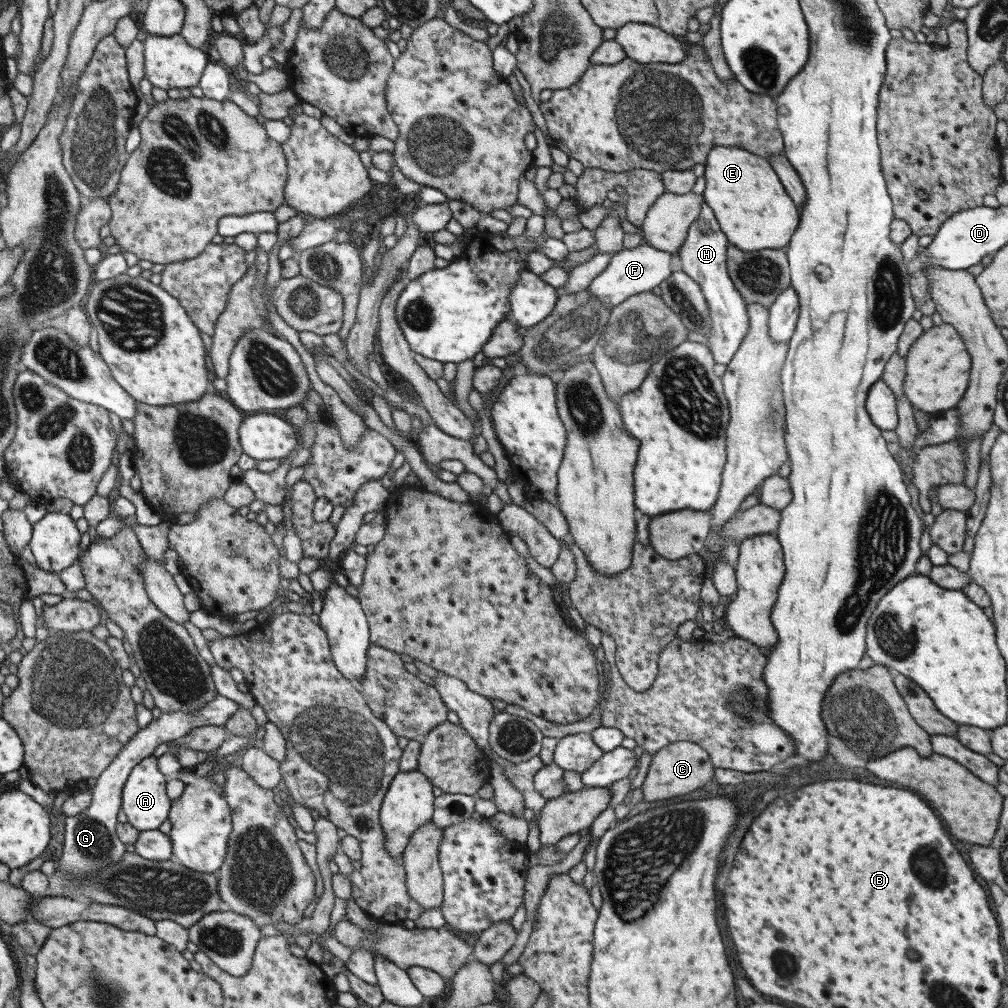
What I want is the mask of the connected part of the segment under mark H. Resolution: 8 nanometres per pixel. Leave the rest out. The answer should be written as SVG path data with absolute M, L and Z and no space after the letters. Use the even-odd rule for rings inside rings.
M701 202L701 211L697 219L690 225L686 241L678 249L679 269L684 271L693 281L696 281L707 300L709 315L711 316L711 331L708 339L709 349L716 363L728 364L739 349L744 336L747 335L749 324L747 302L734 288L734 283L727 273L727 249L729 246L726 236L716 224L713 210Z

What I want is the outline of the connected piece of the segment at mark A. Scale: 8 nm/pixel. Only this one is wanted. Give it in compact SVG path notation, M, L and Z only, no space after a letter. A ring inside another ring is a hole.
M154 755L144 757L131 770L124 783L121 808L127 816L127 821L140 832L158 829L160 824L169 818L171 800L166 795L166 775L158 769Z

